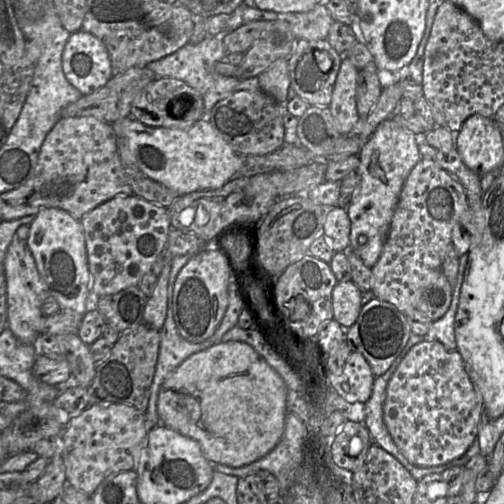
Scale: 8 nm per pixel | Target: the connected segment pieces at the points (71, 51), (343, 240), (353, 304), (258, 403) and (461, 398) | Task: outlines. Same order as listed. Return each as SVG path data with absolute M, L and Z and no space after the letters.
M82 30L70 35L62 54L62 68L68 82L82 95L100 89L113 76L104 44Z
M327 208L323 232L335 253L350 249L350 227L346 208Z
M338 282L332 291L333 319L344 329L349 329L361 311L361 291L352 282Z
M217 343L189 356L163 382L157 399L160 424L194 441L210 463L242 467L267 455L280 441L286 409L286 387L281 377L248 344Z
M422 341L402 358L392 374L383 404L384 423L399 450L414 465L448 464L463 455L478 435L483 401L458 350L448 350L438 341Z

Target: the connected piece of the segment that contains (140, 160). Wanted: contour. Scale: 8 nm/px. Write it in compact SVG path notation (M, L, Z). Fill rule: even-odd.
M125 117L111 124L121 161L133 163L150 179L178 195L223 187L239 175L242 156L237 154L209 121L200 119L188 129L152 128Z

